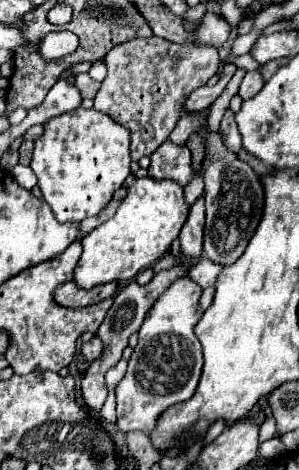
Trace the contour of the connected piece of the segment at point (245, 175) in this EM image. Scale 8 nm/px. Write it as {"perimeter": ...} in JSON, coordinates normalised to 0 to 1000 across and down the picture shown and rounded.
{"perimeter":[[[726,281],[692,289],[686,323],[686,438],[692,438],[692,477],[686,477],[686,519],[679,540],[739,566],[773,566],[819,536],[853,485],[873,468],[880,447],[880,396],[866,374],[839,362],[833,349],[806,345],[793,328],[766,323]]]}

